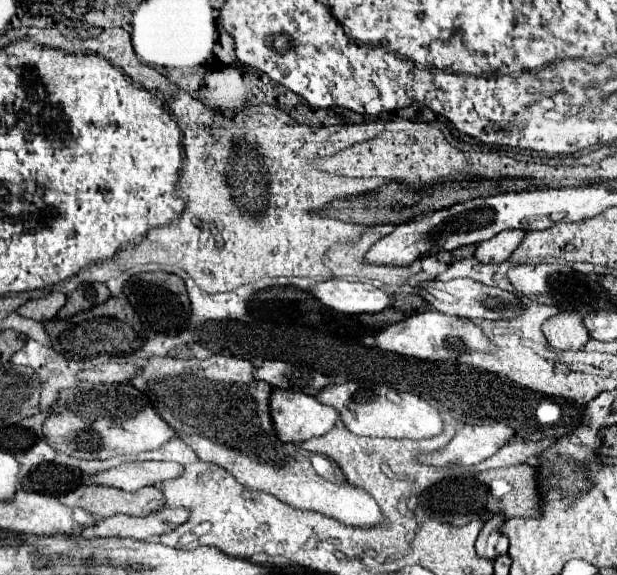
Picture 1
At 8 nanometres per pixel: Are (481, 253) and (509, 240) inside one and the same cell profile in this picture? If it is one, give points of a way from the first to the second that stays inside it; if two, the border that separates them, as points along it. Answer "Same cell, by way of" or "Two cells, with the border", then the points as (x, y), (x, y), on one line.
Same cell, by way of (495, 244)

